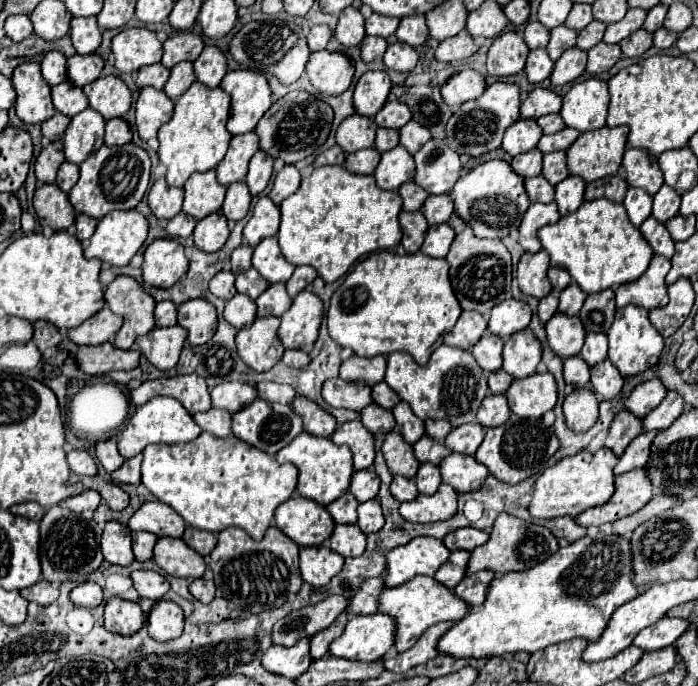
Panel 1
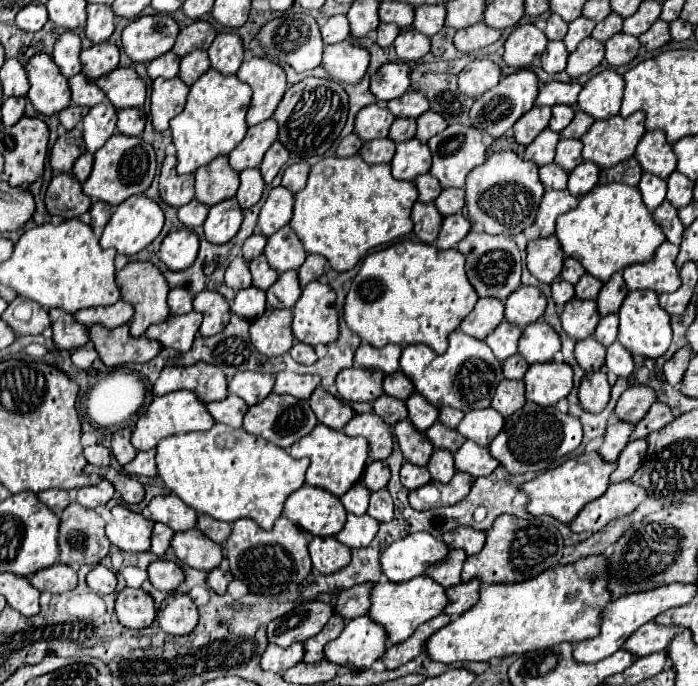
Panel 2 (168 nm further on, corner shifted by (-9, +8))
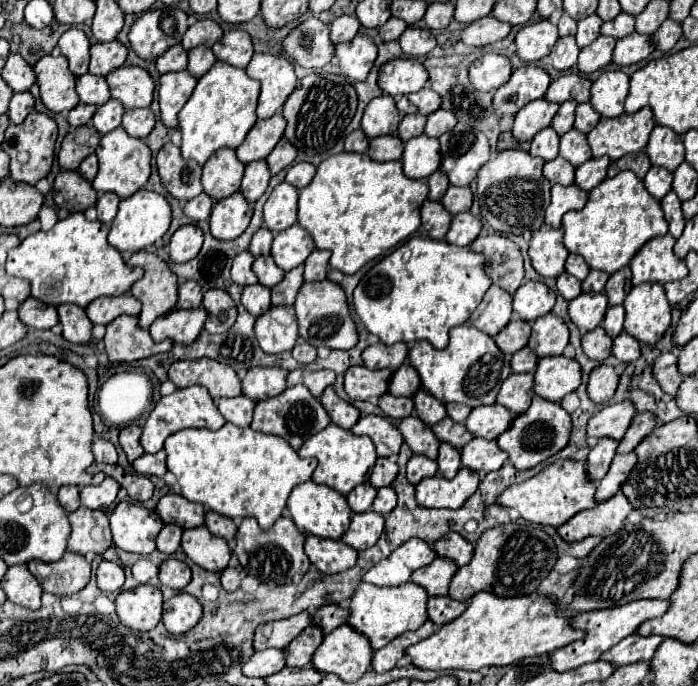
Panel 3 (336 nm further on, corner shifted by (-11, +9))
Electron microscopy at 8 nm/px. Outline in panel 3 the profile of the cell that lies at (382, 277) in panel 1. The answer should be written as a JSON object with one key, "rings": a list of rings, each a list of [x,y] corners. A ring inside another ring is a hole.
{"rings":[[[411,237],[407,243],[397,247],[393,253],[381,259],[371,271],[365,273],[365,277],[353,293],[353,305],[369,333],[377,335],[385,345],[427,339],[435,349],[443,349],[449,343],[449,329],[453,329],[459,323],[465,323],[471,317],[489,285],[491,279],[485,273],[485,259],[479,253],[471,251],[469,247],[453,247],[447,241]]]}

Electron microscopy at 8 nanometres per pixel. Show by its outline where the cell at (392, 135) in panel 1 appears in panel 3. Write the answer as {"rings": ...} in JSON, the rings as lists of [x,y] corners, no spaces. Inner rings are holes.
{"rings":[[[405,115],[399,129],[397,129],[397,135],[403,141],[419,137],[423,133],[423,129],[425,129],[425,121],[427,121],[427,117],[423,117],[423,115]]]}

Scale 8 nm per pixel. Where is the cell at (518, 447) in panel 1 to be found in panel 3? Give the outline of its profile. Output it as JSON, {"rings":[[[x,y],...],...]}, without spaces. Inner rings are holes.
{"rings":[[[535,395],[531,407],[513,419],[509,429],[497,439],[497,443],[509,455],[509,461],[517,469],[531,469],[549,459],[551,455],[559,453],[569,443],[569,435],[571,435],[571,415],[559,403],[551,403]]]}

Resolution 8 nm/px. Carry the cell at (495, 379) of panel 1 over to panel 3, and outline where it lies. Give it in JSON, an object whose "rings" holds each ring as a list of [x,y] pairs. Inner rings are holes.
{"rings":[[[523,347],[513,355],[511,369],[513,369],[513,373],[531,373],[531,371],[535,371],[537,361],[539,361],[539,357],[529,347]]]}

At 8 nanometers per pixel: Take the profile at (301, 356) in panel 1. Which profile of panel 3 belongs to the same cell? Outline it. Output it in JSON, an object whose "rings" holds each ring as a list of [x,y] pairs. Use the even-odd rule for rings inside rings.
{"rings":[[[297,343],[291,353],[299,363],[313,363],[317,357],[317,349],[311,347],[309,343]]]}

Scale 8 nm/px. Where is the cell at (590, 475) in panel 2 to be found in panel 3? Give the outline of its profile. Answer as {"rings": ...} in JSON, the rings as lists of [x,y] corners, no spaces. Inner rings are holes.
{"rings":[[[557,459],[555,463],[547,465],[541,473],[527,479],[525,483],[511,485],[509,489],[505,489],[499,495],[497,505],[503,505],[507,509],[517,509],[525,521],[559,527],[565,521],[569,521],[573,515],[577,515],[579,511],[591,509],[597,503],[595,503],[595,485],[587,479],[585,461]]]}

